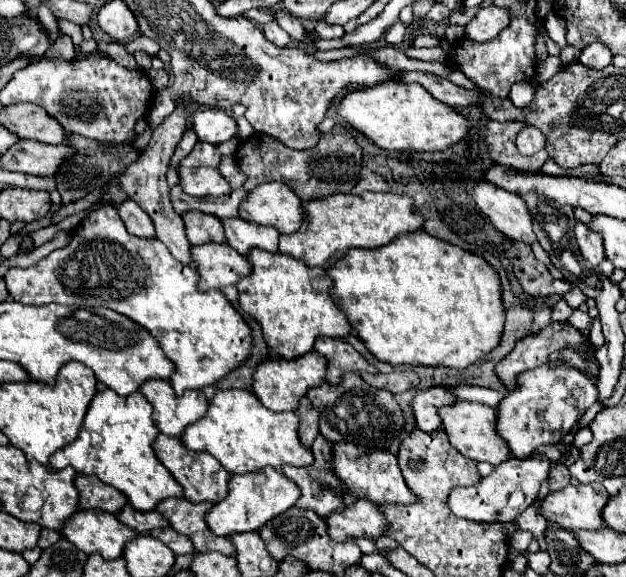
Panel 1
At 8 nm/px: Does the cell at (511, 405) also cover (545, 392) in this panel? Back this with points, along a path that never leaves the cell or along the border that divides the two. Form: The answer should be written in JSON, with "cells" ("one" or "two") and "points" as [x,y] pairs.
{"cells":"one","points":[[515,401]]}

